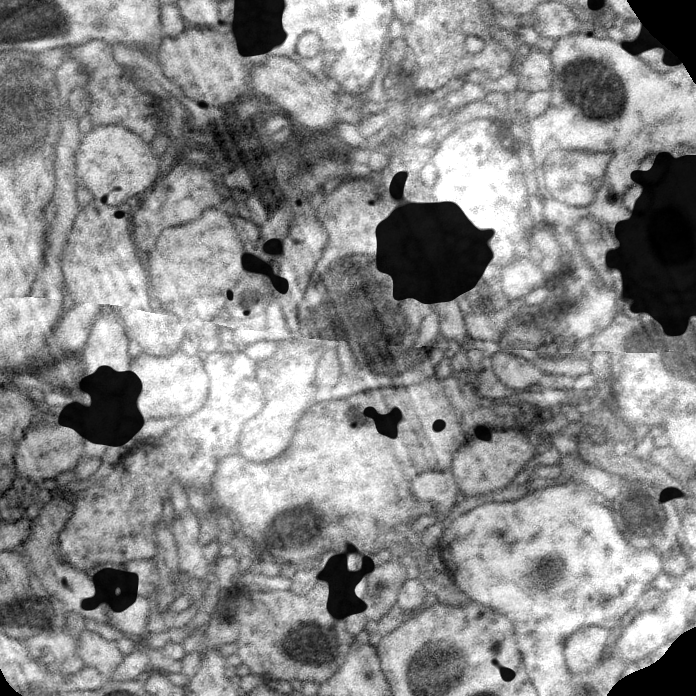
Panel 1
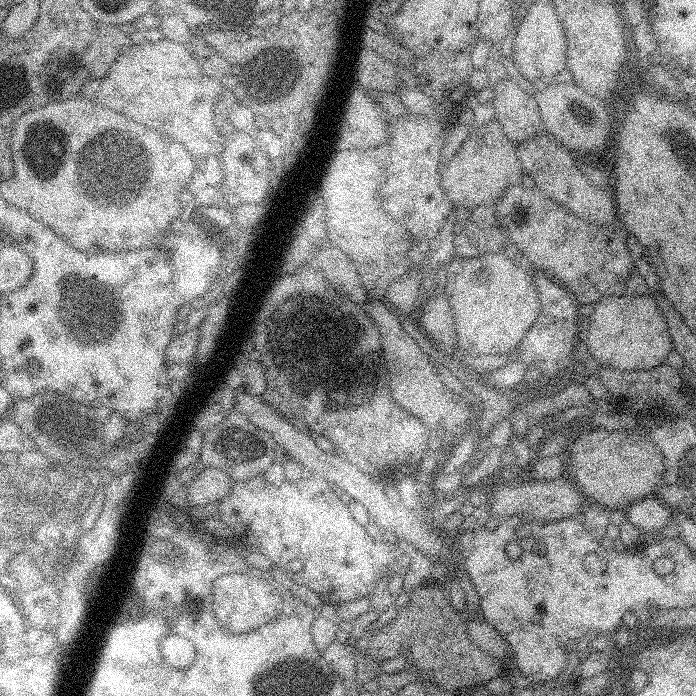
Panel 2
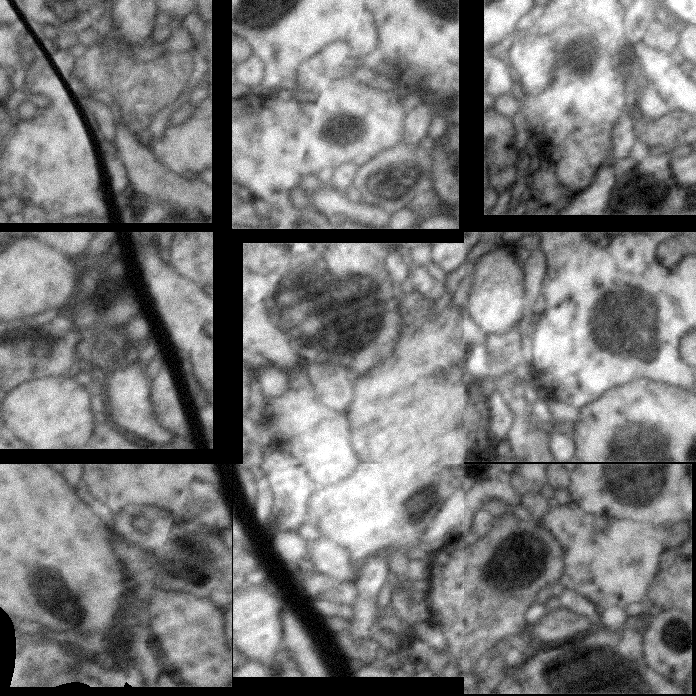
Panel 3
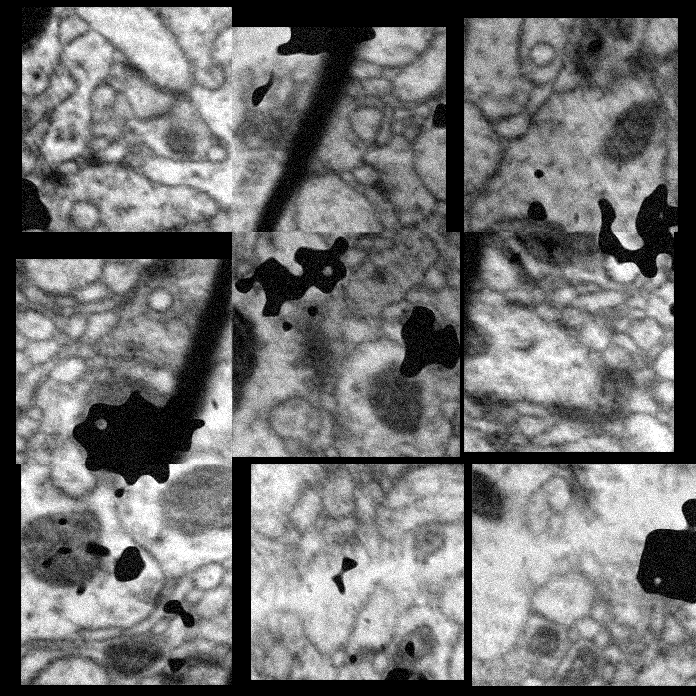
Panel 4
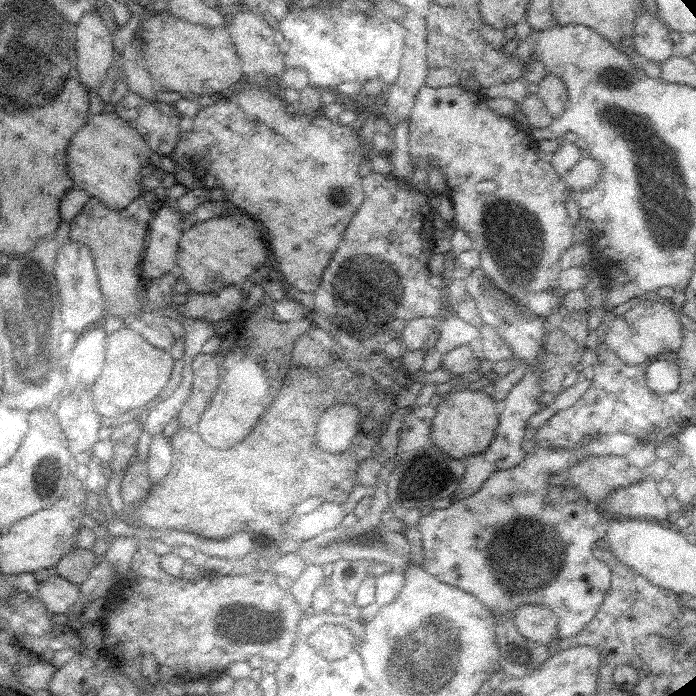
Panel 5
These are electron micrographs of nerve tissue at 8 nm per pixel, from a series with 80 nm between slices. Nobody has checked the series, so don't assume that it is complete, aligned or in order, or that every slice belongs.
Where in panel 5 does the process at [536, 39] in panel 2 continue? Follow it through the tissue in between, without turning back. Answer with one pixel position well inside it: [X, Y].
[0, 432]

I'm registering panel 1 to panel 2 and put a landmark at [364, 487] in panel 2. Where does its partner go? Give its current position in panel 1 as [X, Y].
[409, 192]

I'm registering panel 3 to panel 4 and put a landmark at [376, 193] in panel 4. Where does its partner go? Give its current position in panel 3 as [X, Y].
[29, 334]

